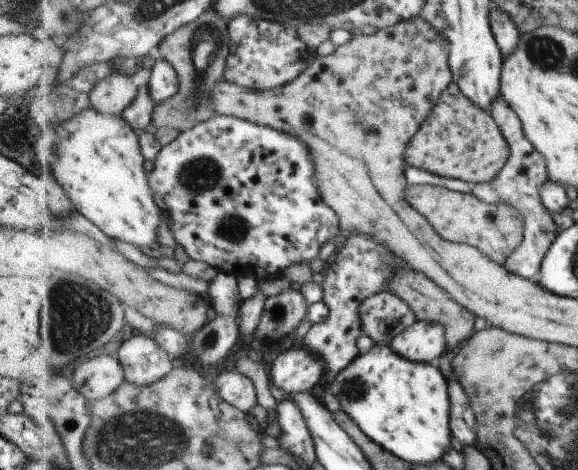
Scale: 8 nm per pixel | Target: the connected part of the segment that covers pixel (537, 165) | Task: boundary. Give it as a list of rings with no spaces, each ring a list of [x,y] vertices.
[[[500,96],[493,105],[491,115],[496,119],[511,147],[511,156],[507,165],[500,171],[494,181],[473,185],[472,192],[484,202],[491,205],[510,205],[522,216],[525,223],[524,242],[508,257],[505,266],[514,274],[524,278],[536,278],[541,272],[543,258],[551,250],[552,244],[560,233],[560,228],[552,220],[549,210],[542,200],[541,187],[551,180],[547,169],[547,158],[535,148],[532,141],[525,134],[523,122],[516,111]]]

